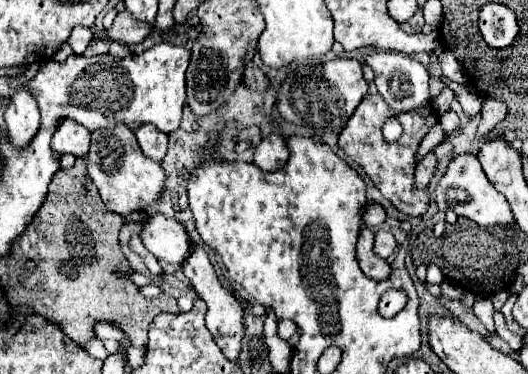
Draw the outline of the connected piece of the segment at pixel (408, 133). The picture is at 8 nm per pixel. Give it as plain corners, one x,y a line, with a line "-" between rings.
366,94
352,118
348,120
346,128
338,136
338,146
344,154
348,154
350,160
362,166
366,176
374,182
374,186
382,192
386,200
390,200
400,212
410,216
420,216
428,208
428,194
420,194
424,190
414,190
414,154
424,138
424,134
438,122
438,116
432,106
424,106
420,110
404,112
400,114
400,124
404,128
404,134
396,142
384,142
382,138
382,124
394,116
392,110
388,110
388,104
380,98
380,94

